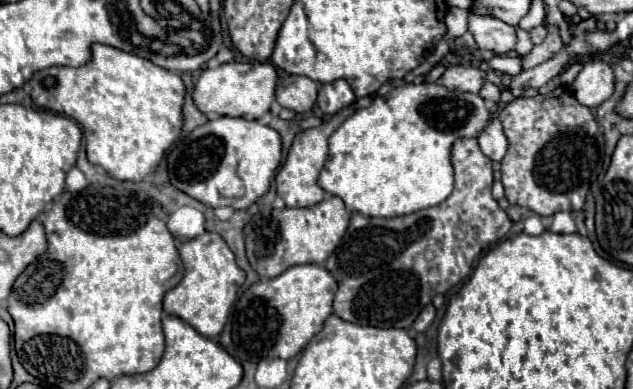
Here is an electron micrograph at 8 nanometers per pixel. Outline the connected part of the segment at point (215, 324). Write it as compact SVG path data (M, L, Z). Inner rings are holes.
M205 232L199 238L183 242L179 248L179 256L185 272L181 282L165 294L163 310L167 314L183 318L205 338L217 338L227 322L229 310L237 298L239 288L245 282L245 272L237 266L235 256L225 244L225 240L215 232Z

